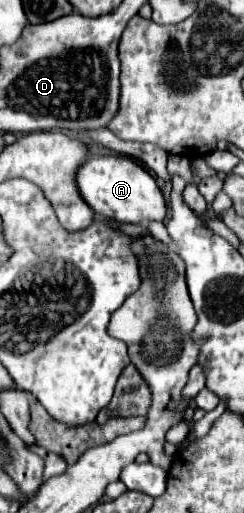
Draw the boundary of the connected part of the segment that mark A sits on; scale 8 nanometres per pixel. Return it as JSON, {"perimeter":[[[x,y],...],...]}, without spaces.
{"perimeter":[[[90,156],[76,174],[78,188],[88,206],[118,224],[140,224],[144,220],[166,220],[166,200],[156,180],[128,156]]]}

